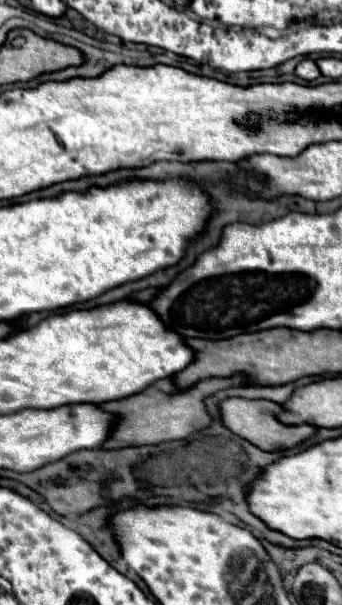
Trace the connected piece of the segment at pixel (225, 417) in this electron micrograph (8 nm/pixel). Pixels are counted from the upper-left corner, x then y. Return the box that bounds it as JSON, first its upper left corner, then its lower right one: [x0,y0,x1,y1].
[220,398,314,450]

